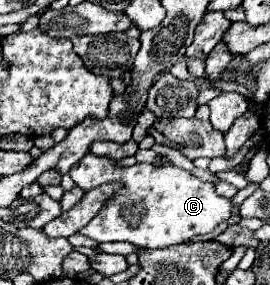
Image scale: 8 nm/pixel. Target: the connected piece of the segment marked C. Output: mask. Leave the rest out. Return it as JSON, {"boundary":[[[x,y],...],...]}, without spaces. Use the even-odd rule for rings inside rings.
{"boundary":[[[89,152],[83,156],[79,164],[69,170],[73,182],[85,192],[105,184],[105,182],[123,182],[123,188],[113,192],[111,198],[103,202],[101,212],[81,230],[85,236],[97,242],[117,242],[125,240],[137,244],[141,248],[167,248],[175,244],[183,244],[185,240],[197,234],[213,232],[221,222],[231,218],[231,200],[217,196],[215,186],[211,182],[203,182],[195,178],[191,172],[177,168],[173,164],[167,166],[151,166],[151,164],[133,164],[133,166],[117,166],[113,158],[97,156]]]}

